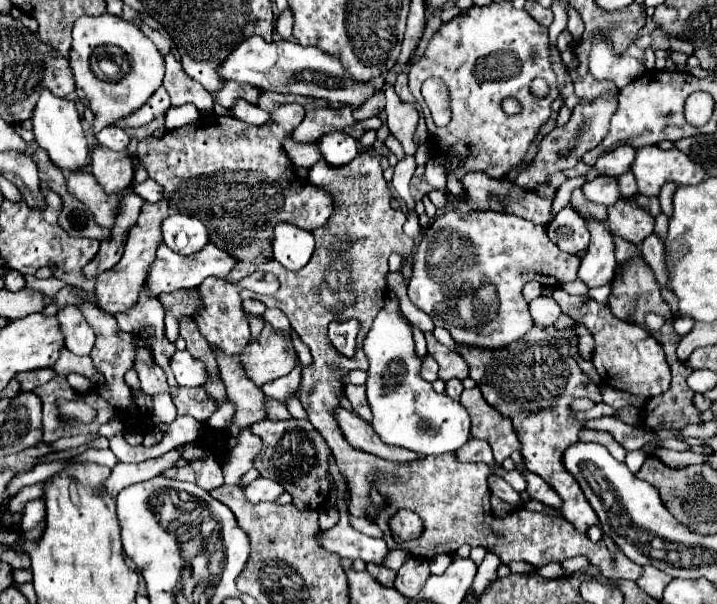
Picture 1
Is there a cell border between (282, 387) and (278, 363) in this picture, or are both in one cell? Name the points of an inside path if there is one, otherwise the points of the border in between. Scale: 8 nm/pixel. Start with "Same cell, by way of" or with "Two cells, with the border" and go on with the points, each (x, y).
Two cells, with the border (261, 388), (267, 382), (272, 382), (277, 378), (290, 374), (296, 366), (298, 358)

